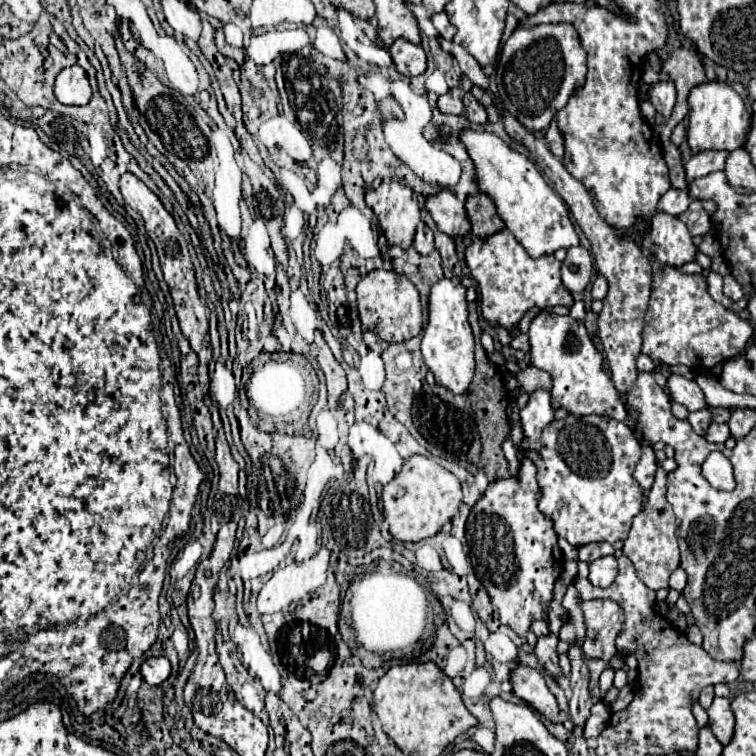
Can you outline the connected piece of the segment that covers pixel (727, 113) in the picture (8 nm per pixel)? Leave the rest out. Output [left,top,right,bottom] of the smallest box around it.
[687,82,751,152]

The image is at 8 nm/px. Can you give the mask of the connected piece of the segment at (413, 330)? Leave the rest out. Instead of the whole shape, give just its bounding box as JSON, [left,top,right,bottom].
[357,270,423,342]

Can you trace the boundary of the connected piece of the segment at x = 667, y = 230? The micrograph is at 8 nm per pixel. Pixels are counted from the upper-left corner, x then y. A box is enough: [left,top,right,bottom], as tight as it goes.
[641,212,697,268]

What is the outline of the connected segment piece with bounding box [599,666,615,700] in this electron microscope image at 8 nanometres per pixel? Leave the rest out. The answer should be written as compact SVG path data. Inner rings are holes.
M607 666L601 674L601 680L599 680L599 700L603 698L603 694L613 686L613 676L615 676L615 670L611 666Z

